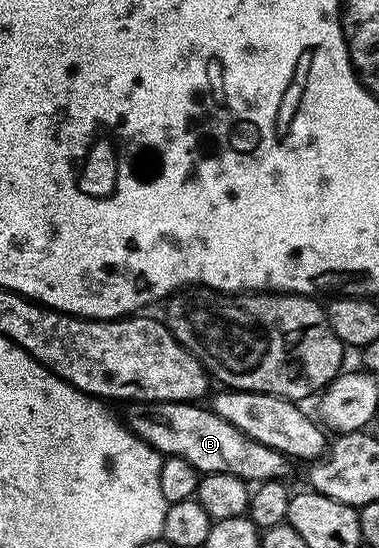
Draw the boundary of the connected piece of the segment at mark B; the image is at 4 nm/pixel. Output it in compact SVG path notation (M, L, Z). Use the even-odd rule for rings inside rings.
M134 403L123 415L123 422L129 430L135 432L147 445L151 445L162 456L176 457L187 461L199 473L210 475L211 473L231 473L235 477L244 479L250 484L281 481L289 471L291 460L288 455L279 453L251 437L247 437L235 425L223 421L208 406L197 403Z

